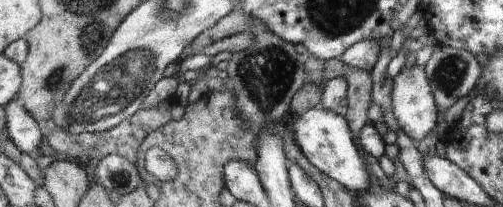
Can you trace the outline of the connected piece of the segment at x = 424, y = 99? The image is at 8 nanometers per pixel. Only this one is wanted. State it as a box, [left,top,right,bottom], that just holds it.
[391,65,437,143]

